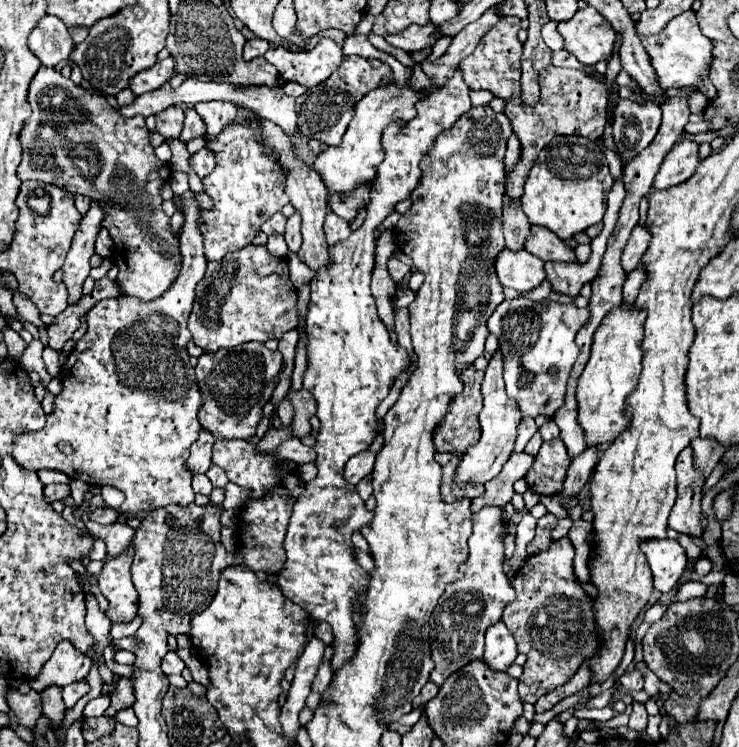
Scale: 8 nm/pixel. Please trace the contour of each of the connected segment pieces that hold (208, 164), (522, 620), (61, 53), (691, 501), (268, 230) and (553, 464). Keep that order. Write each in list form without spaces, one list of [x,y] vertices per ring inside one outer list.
[[[199,150],[195,156],[191,156],[191,168],[195,170],[195,174],[199,178],[209,176],[209,172],[213,172],[215,168],[215,156],[211,156],[209,150]]]
[[[561,538],[547,552],[531,556],[513,576],[511,586],[517,598],[503,610],[503,622],[517,640],[517,650],[527,656],[519,678],[519,696],[523,702],[535,704],[539,696],[569,682],[577,668],[597,654],[601,636],[595,626],[593,600],[575,582],[573,546],[569,538]]]
[[[45,16],[29,34],[29,50],[43,66],[59,66],[73,50],[69,30],[57,16]]]
[[[687,446],[675,464],[677,470],[677,500],[669,516],[669,528],[679,534],[701,536],[701,500],[705,476],[693,468],[693,448]]]
[[[281,212],[273,214],[273,216],[263,224],[261,230],[263,230],[267,236],[271,236],[271,234],[283,234],[283,232],[285,232],[285,216],[283,216]]]
[[[561,438],[543,442],[525,480],[537,494],[555,496],[561,492],[563,478],[567,474],[569,464],[571,464],[571,458]]]

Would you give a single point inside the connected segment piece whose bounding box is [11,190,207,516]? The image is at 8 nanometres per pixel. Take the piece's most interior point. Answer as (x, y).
(129, 404)

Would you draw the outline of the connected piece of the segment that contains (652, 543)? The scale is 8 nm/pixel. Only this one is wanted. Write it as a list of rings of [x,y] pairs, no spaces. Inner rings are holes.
[[[647,540],[641,544],[643,554],[647,556],[647,564],[653,574],[655,590],[659,592],[671,592],[687,566],[687,556],[685,550],[679,542],[675,540]]]

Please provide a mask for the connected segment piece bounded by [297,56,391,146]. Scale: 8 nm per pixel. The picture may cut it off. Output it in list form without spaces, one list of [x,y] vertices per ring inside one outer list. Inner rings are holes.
[[[347,56],[343,64],[321,84],[309,88],[303,96],[297,98],[297,126],[299,132],[307,138],[315,138],[323,144],[337,146],[341,144],[341,138],[347,130],[349,120],[353,118],[353,108],[365,96],[369,90],[377,88],[383,76],[389,76],[391,68],[387,64],[381,64],[381,68],[373,68],[365,58],[361,56]]]

